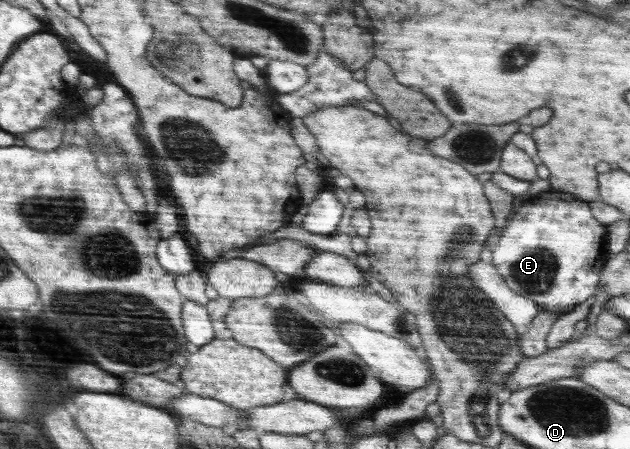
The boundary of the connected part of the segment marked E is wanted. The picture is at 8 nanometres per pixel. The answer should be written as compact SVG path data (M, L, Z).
M548 190L523 202L501 233L491 256L497 272L515 294L532 300L541 310L568 310L595 293L611 254L607 250L606 227L595 218L589 202L571 193Z

